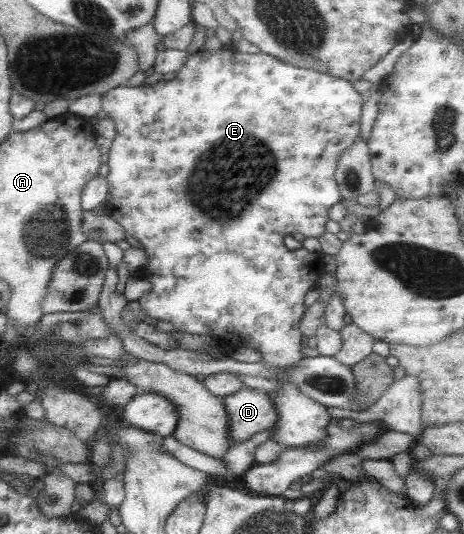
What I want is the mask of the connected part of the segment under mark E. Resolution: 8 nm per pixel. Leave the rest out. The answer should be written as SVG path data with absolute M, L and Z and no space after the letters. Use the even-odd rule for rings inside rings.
M221 48L216 53L203 50L188 54L183 65L176 71L175 77L169 81L159 79L154 84L139 87L121 85L102 95L101 110L107 113L107 118L111 119L115 126L115 137L107 144L108 171L105 179L111 198L105 202L104 213L121 225L125 236L135 239L145 253L147 263L136 276L149 282L151 288L136 301L147 317L167 321L174 331L223 339L229 343L230 349L249 347L261 355L261 363L281 373L298 363L299 359L303 359L299 332L300 320L305 309L303 297L307 291L316 287L318 280L325 273L323 255L319 252L308 253L303 248L290 253L282 240L294 232L301 233L305 238L321 236L328 220L327 209L341 199L333 171L339 153L345 147L349 147L359 135L359 115L365 100L365 96L359 94L351 84L350 81L333 77L328 73L287 65L259 51L238 53L235 49L230 52Z

